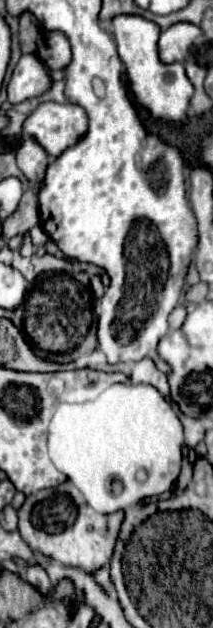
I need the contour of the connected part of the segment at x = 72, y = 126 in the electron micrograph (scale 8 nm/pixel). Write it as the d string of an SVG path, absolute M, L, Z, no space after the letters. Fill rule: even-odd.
M41 103L25 119L23 133L33 137L49 155L59 157L87 131L87 115L73 103Z

